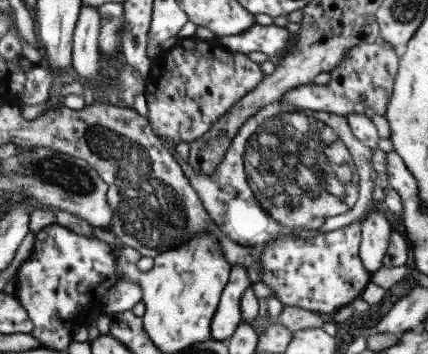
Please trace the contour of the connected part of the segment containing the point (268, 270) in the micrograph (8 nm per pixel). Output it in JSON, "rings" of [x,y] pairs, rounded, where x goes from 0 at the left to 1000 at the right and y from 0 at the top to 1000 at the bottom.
{"rings":[[[820,627],[785,650],[738,658],[727,672],[650,664],[607,698],[605,794],[617,797],[666,864],[771,893],[787,870],[820,859],[864,791],[836,723],[841,653],[839,627]]]}

